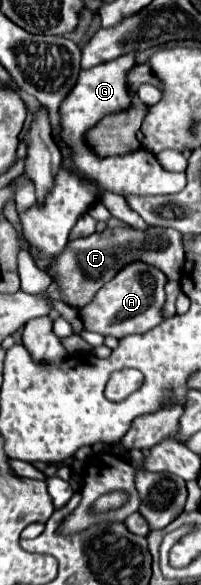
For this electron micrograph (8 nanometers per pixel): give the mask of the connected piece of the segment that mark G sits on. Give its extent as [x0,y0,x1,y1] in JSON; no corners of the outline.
[19,52,185,256]

